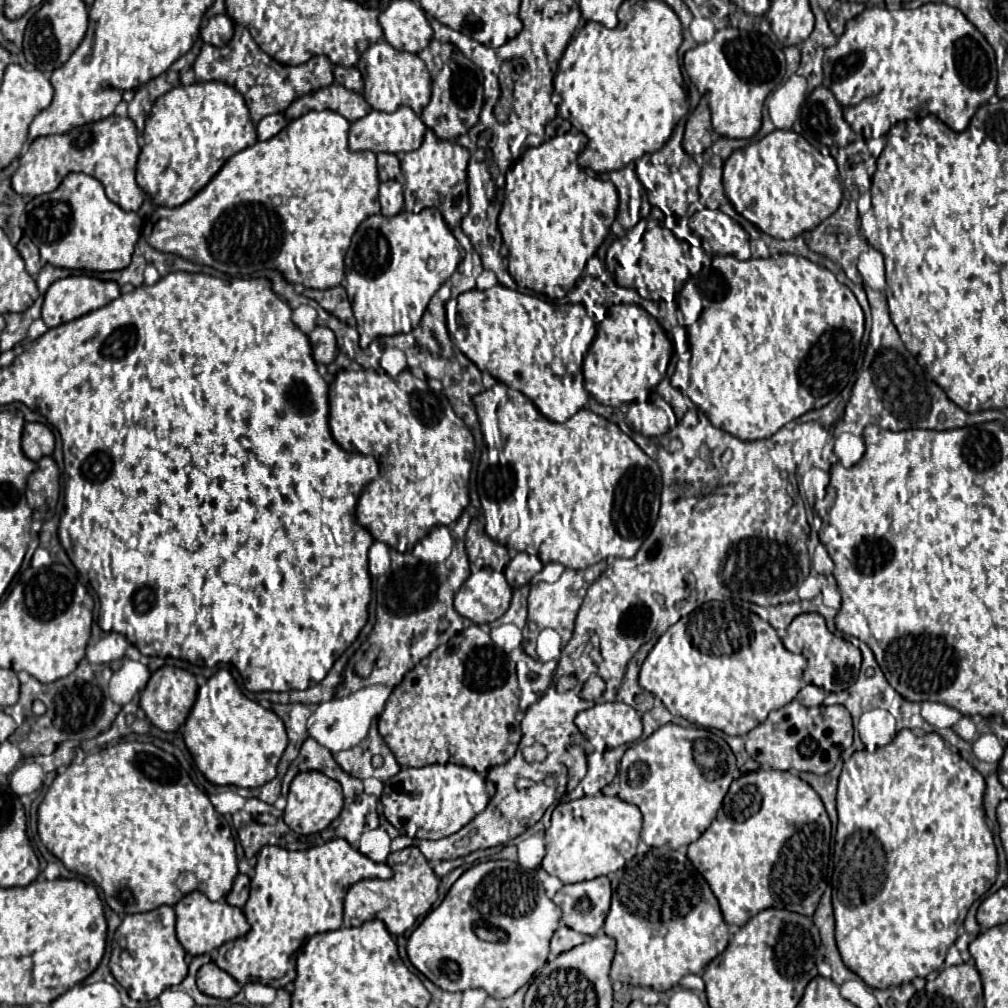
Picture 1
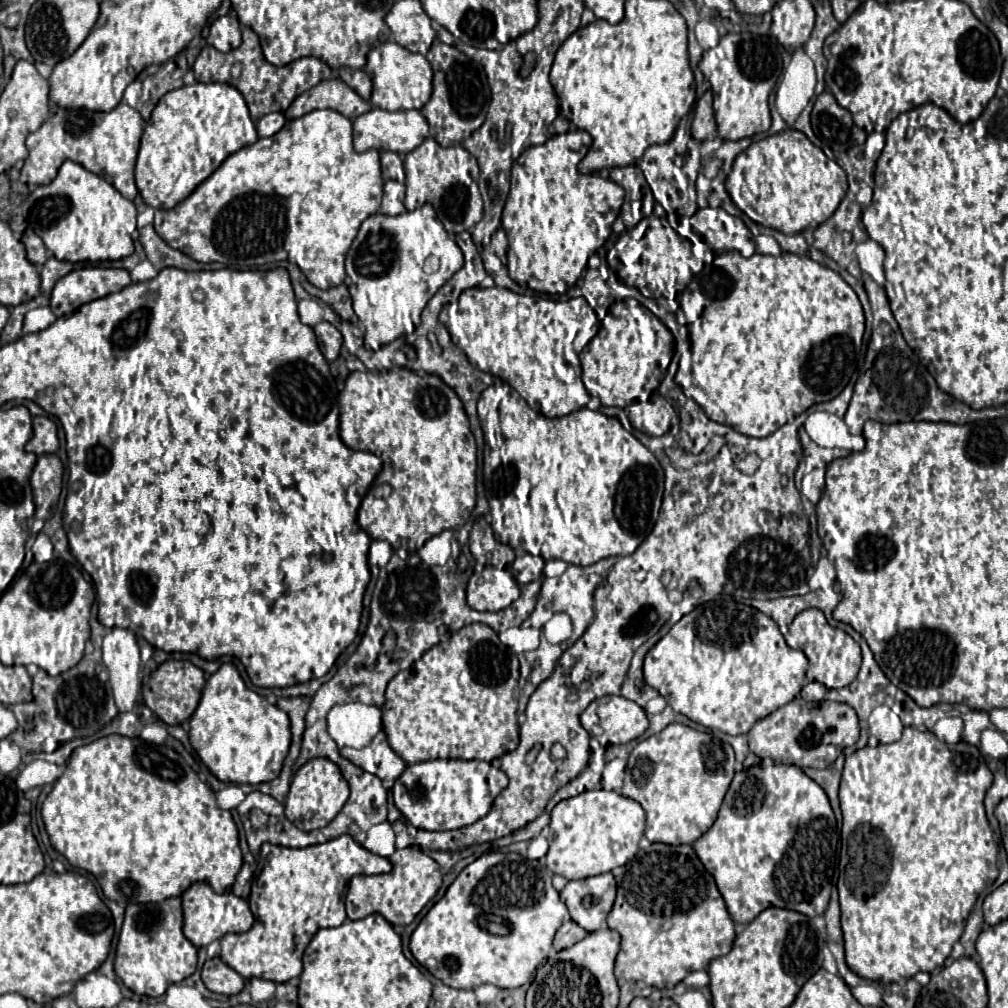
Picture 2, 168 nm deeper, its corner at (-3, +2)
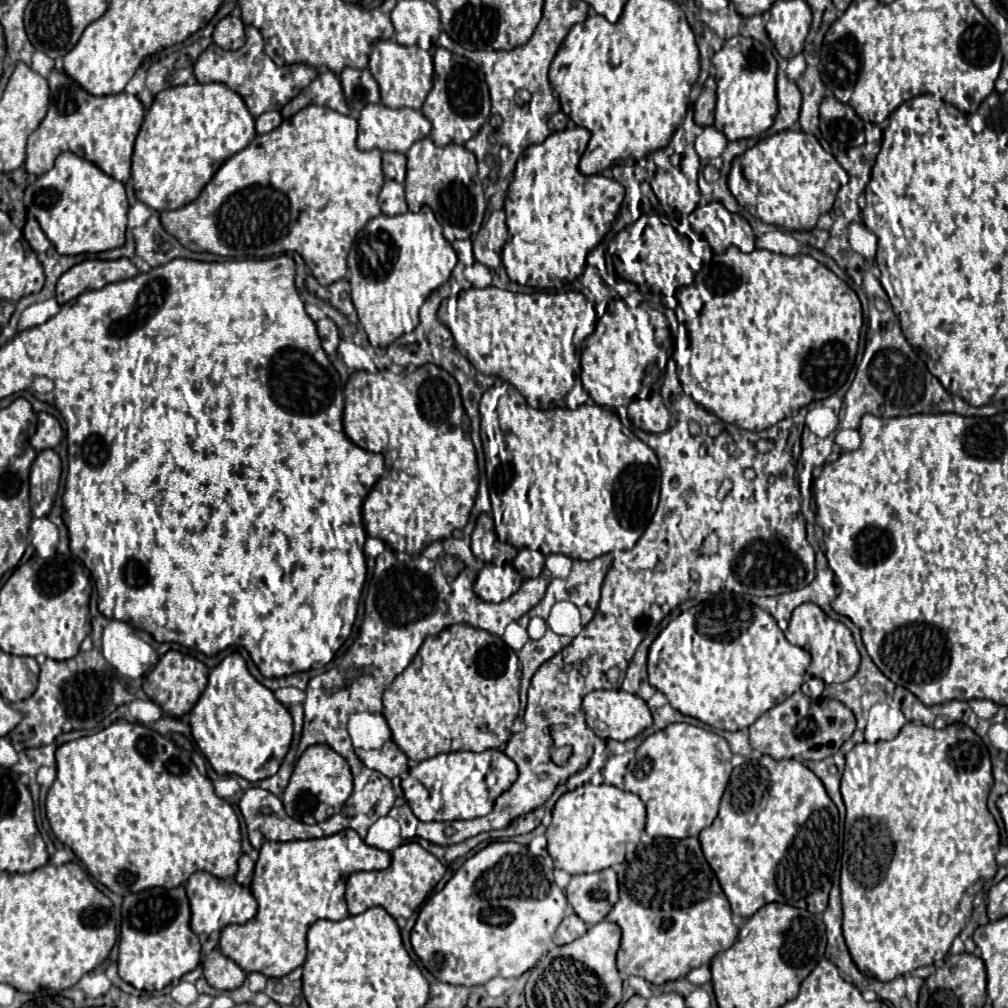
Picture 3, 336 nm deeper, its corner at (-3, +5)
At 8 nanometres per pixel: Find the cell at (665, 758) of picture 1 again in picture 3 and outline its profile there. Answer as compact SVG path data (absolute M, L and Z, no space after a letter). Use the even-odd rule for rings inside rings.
M670 724L650 734L636 748L634 766L626 770L624 790L638 794L648 810L648 836L682 840L698 836L718 814L720 798L732 772L732 750L724 738L692 724Z

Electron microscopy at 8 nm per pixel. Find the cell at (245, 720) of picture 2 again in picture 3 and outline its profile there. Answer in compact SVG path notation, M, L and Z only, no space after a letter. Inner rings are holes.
M238 652L226 656L208 676L208 686L190 712L192 736L210 762L222 774L236 774L248 782L274 776L292 740L292 716L274 698L272 690L254 680Z

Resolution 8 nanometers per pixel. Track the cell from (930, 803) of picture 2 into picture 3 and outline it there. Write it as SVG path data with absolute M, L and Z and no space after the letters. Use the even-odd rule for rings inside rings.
M908 722L900 730L900 734L890 742L862 742L856 744L846 754L845 768L840 781L840 792L846 807L846 820L844 822L844 844L841 855L840 892L842 902L842 932L846 946L850 950L850 956L858 970L868 976L882 982L890 982L898 976L904 976L906 972L912 972L920 966L930 966L938 960L942 960L952 946L952 940L962 932L966 926L966 920L972 914L972 898L976 892L984 888L986 882L990 882L996 876L998 864L994 860L998 848L1000 848L1000 830L992 818L992 814L986 808L988 792L994 784L992 778L992 766L990 766L990 754L988 754L988 790L986 790L986 746L982 738L964 724L948 724L942 730Z

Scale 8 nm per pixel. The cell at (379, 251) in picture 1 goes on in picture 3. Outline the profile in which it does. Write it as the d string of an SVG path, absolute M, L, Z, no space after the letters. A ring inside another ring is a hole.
M422 206L420 212L404 212L398 216L380 214L372 218L364 230L358 232L354 248L348 254L348 270L350 270L350 286L352 286L352 302L356 306L360 324L364 326L368 340L374 348L384 348L392 344L402 334L411 333L419 324L419 310L424 300L444 284L458 258L450 242L442 234L442 226L434 218L434 212L428 206Z

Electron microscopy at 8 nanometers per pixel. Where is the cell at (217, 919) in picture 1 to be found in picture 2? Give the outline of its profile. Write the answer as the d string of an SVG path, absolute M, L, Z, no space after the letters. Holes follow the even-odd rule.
M194 883L182 895L182 909L184 909L184 935L196 945L204 947L214 939L222 939L226 933L244 933L252 927L254 915L248 907L248 901L236 897L234 893L216 893L208 883Z

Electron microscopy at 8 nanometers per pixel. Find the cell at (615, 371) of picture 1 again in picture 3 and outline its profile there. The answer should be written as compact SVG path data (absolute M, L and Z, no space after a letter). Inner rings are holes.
M623 299L610 300L607 312L598 319L596 330L586 338L586 346L581 352L581 382L598 406L628 406L640 396L642 376L648 364L656 364L664 372L671 345L664 313L646 301L632 309ZM596 382L602 386L596 386Z

